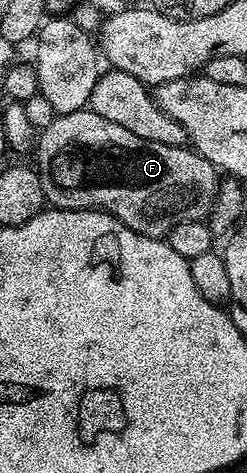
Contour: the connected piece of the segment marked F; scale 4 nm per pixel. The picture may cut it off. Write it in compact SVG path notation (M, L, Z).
M89 110L55 115L54 120L46 127L41 129L40 135L36 140L36 153L38 152L38 164L36 171L42 183L42 194L47 205L56 208L96 208L99 212L107 212L110 216L115 216L124 226L128 226L136 234L141 236L157 236L164 238L172 230L172 226L180 226L180 222L205 221L214 209L214 199L218 197L218 186L220 183L220 173L213 164L204 159L193 147L183 146L164 146L160 142L148 142L144 138L136 138L124 126L116 126L116 122L108 122L108 118L100 118L100 114Z

